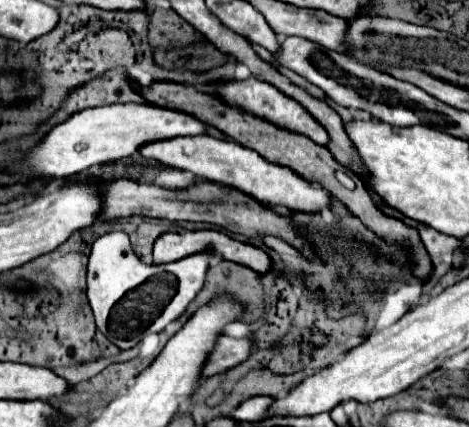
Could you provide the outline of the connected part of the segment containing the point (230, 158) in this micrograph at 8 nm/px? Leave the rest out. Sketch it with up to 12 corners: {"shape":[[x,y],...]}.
{"shape":[[209,135],[137,151],[235,187],[261,203],[315,213],[325,189],[237,141]]}

